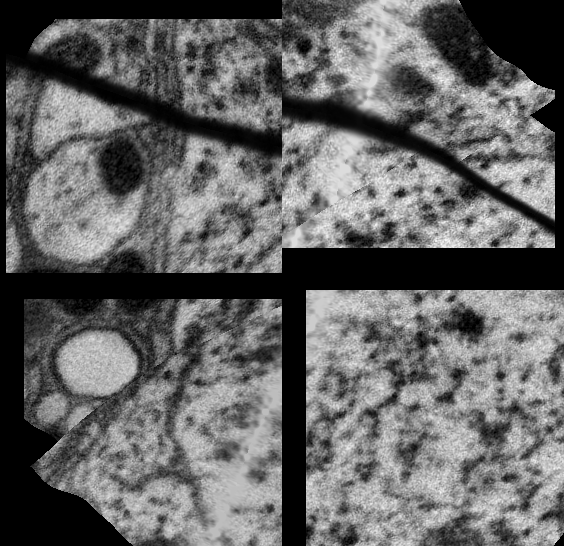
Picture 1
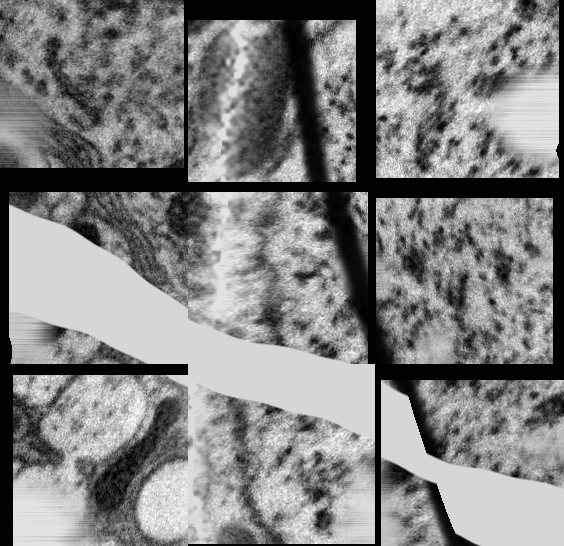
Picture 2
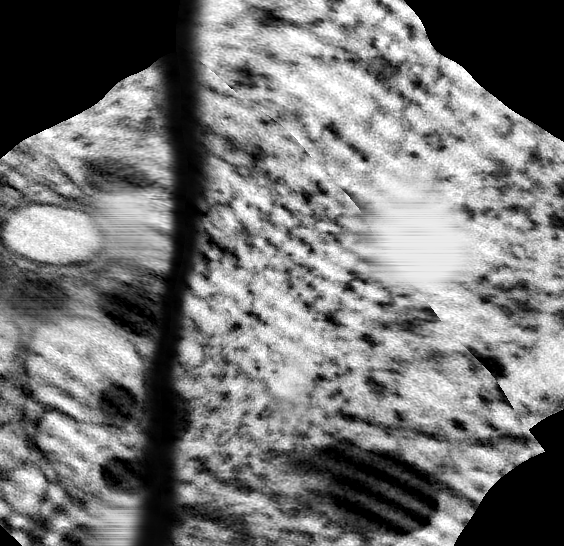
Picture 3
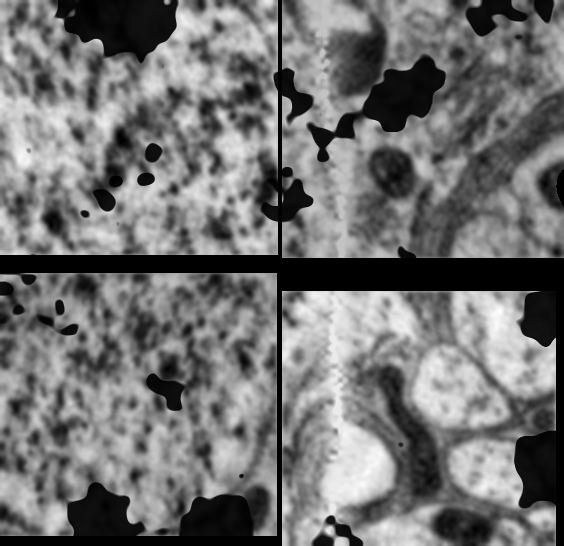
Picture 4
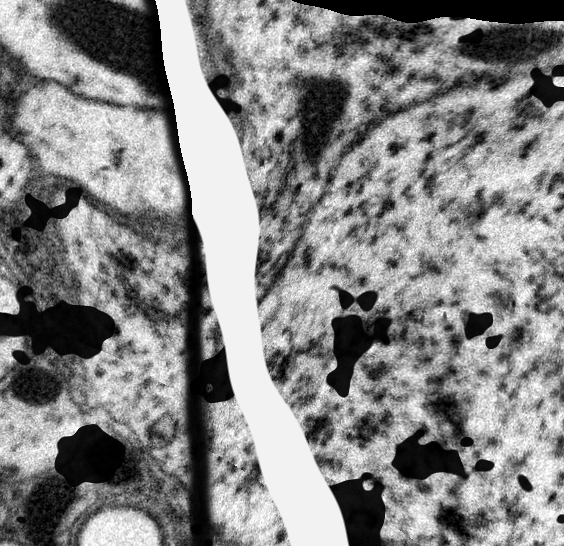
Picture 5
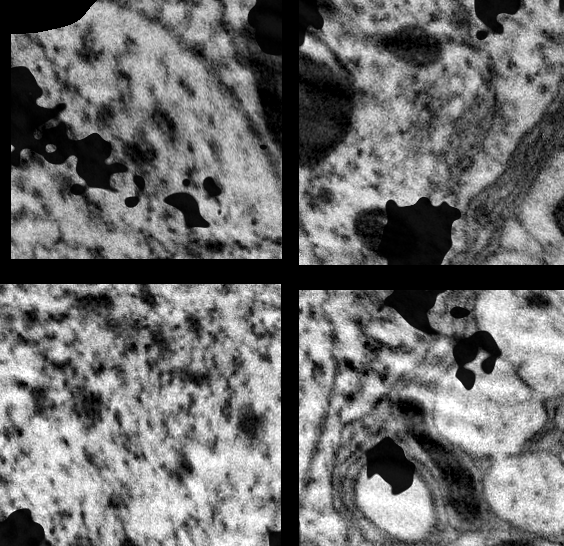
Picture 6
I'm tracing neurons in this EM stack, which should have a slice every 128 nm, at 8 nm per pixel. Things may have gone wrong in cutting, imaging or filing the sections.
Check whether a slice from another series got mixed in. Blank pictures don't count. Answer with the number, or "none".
none

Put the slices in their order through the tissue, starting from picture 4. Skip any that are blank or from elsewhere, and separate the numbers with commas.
4, 6, 2, 3, 1, 5

